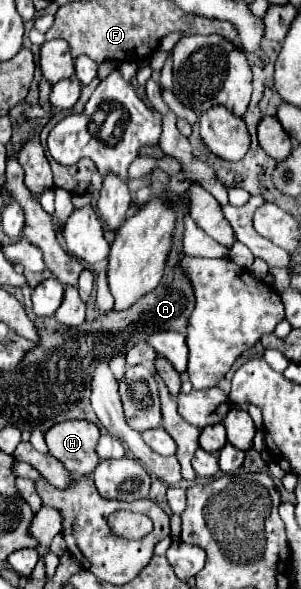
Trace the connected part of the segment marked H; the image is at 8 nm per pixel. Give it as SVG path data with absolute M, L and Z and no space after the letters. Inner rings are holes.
M70 419L56 423L46 431L46 445L68 471L90 475L98 465L96 443L100 431L94 423L84 419Z

